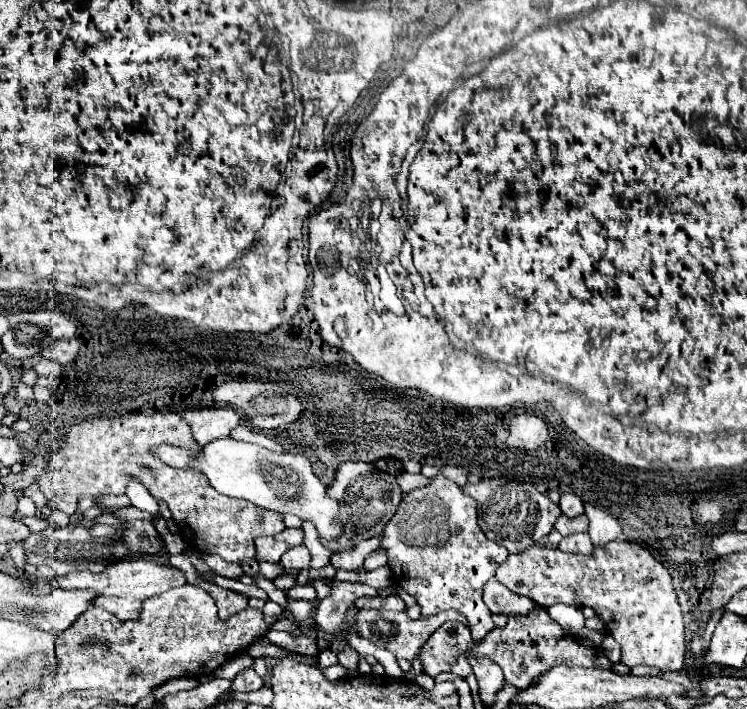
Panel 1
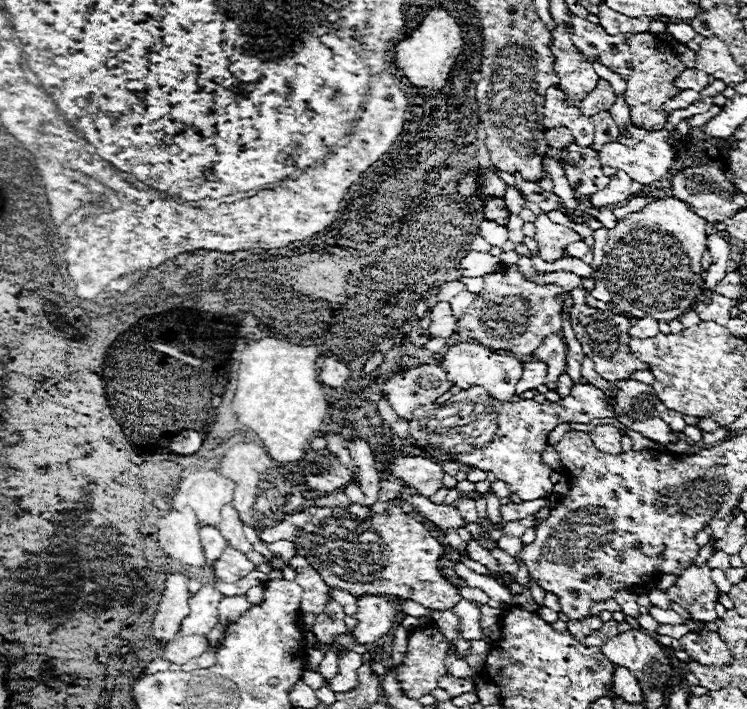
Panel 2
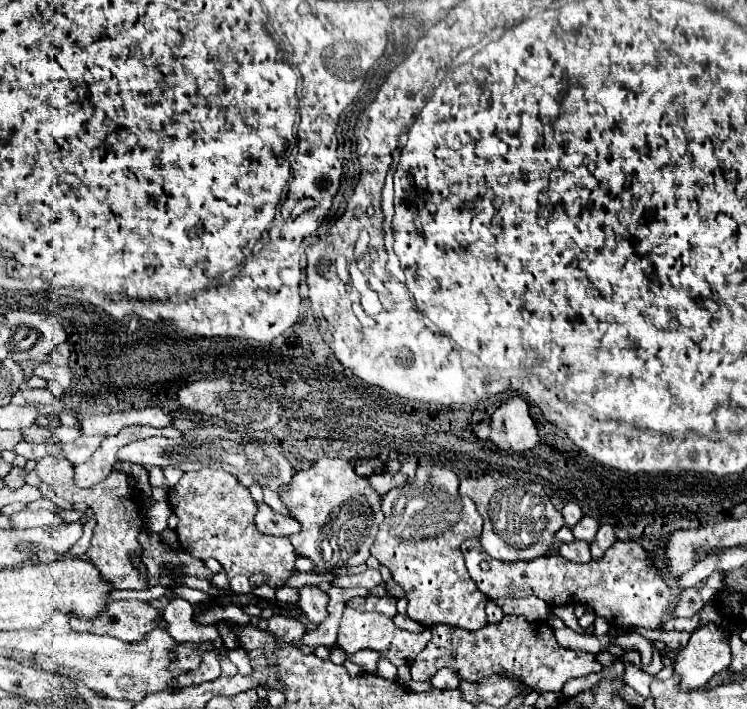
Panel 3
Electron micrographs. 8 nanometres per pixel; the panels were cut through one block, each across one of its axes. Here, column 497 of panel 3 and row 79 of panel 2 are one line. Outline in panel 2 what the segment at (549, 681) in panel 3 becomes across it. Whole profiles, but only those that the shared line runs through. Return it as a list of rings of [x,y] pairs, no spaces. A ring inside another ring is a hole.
[[[576,14],[572,18],[572,42],[588,62],[600,62],[620,74],[626,82],[626,102],[630,106],[632,122],[646,130],[660,130],[666,124],[662,104],[668,98],[680,94],[674,86],[674,78],[686,68],[684,62],[672,54],[670,46],[654,34],[616,34],[610,36],[602,26],[588,22]]]

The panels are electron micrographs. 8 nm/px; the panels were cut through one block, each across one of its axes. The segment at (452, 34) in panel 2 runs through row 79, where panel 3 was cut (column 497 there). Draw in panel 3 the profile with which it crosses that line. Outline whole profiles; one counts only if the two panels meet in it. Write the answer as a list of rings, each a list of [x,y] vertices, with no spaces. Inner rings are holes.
[[[512,396],[490,418],[490,442],[500,450],[524,452],[534,448],[538,432],[524,398]]]

